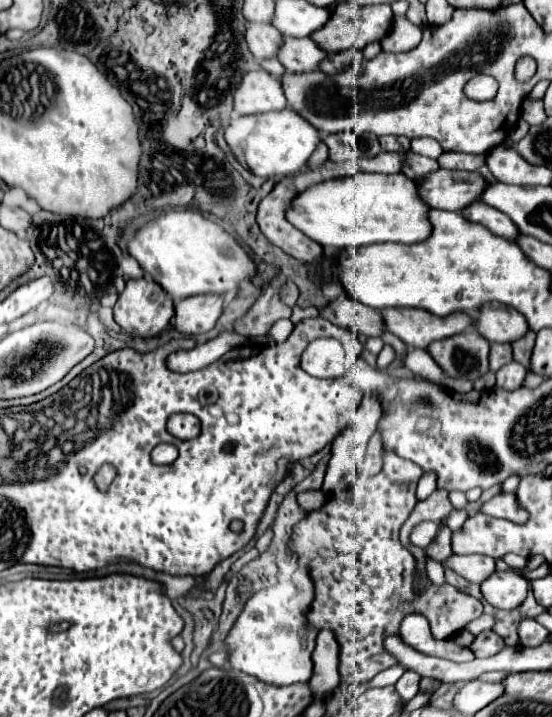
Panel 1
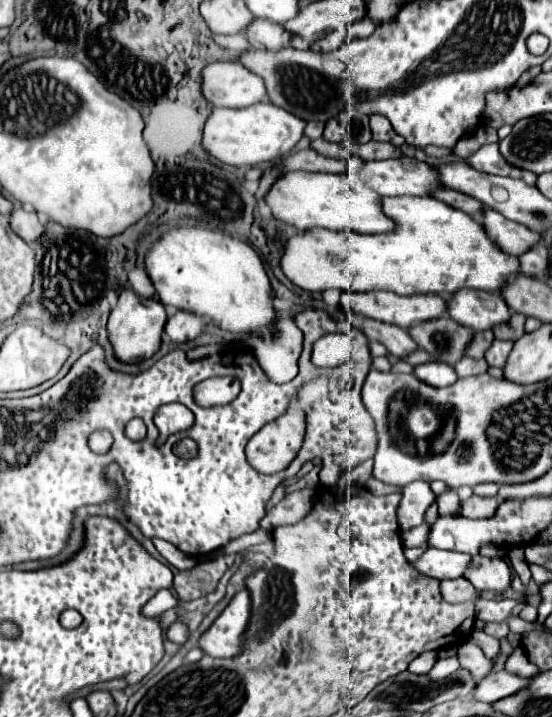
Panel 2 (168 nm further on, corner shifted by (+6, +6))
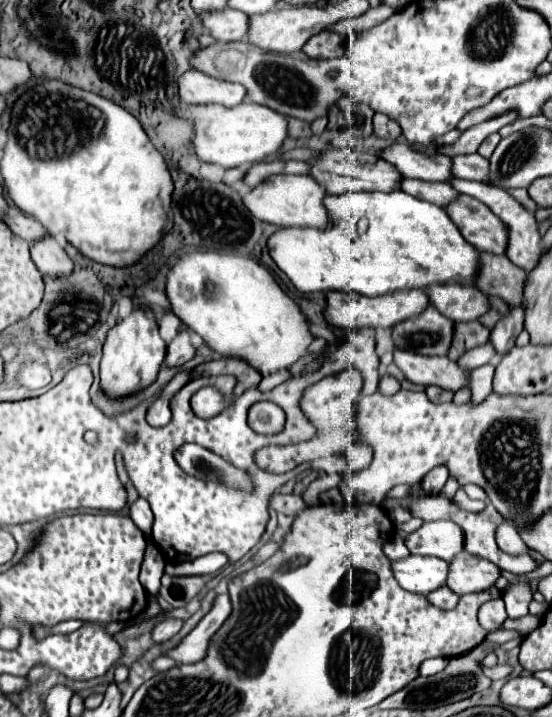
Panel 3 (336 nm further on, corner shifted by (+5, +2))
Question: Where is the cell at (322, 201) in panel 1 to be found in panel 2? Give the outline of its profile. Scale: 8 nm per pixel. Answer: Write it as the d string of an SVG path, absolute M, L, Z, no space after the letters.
M291 171L279 177L265 197L265 205L271 209L273 217L293 225L299 231L325 227L333 231L357 231L357 233L387 233L395 227L379 207L379 195L359 181L357 173L307 173Z

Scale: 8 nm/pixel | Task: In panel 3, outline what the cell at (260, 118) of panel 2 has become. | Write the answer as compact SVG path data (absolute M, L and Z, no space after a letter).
M240 103L232 109L222 105L200 105L178 109L176 113L194 123L192 145L196 149L196 155L206 163L222 165L224 169L266 161L266 157L278 155L284 139L288 137L286 117L280 117L280 113L274 109L256 103Z

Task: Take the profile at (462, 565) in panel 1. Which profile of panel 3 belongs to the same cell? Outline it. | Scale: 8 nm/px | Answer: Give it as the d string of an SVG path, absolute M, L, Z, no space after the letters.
M410 555L406 559L392 561L392 567L400 585L420 595L428 595L430 591L446 585L450 573L450 563L438 557L420 557L420 555Z

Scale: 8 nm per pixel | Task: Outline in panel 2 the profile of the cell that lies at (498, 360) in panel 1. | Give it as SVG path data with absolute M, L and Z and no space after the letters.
M487 331L487 333L475 333L471 343L467 345L465 349L465 357L471 357L471 359L481 359L485 355L485 351L489 349L489 345L493 343L493 331Z

